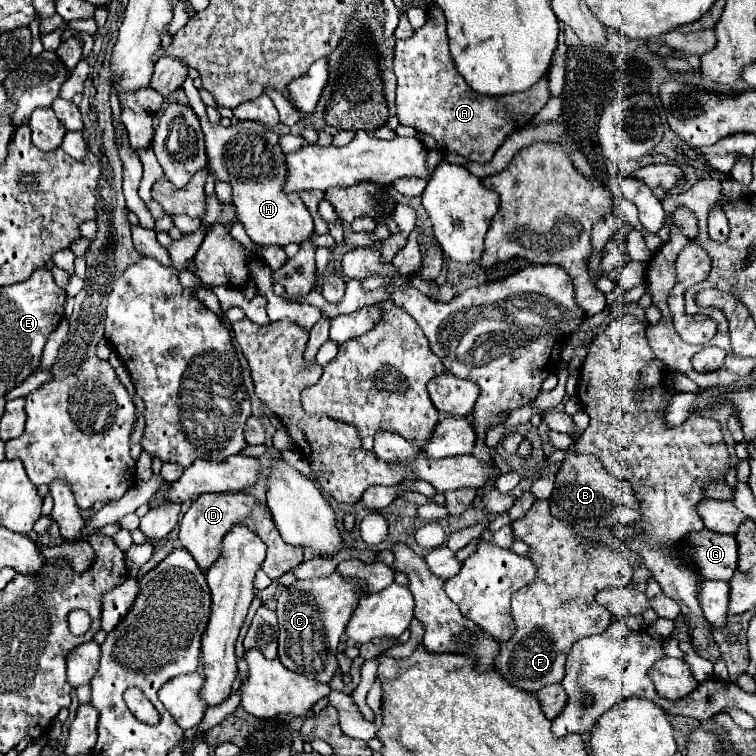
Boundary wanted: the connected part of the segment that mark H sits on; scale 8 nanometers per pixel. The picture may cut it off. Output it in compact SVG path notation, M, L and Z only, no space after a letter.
M205 114L199 116L203 134L205 134L205 146L207 146L207 156L209 164L213 166L215 178L217 180L229 180L233 186L233 204L237 210L237 220L243 222L247 236L259 244L259 246L287 246L291 242L301 244L301 240L307 240L313 234L313 216L309 214L307 206L299 198L299 194L285 194L283 184L285 184L285 154L279 148L279 136L275 130L261 122L237 122L235 126L223 128L221 124L211 124Z

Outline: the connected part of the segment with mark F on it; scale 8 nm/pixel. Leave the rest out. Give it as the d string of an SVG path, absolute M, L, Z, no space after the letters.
M535 502L521 520L513 522L511 528L513 528L515 538L523 540L529 546L527 558L531 558L531 562L535 564L537 578L511 596L515 632L507 642L499 642L499 654L497 654L495 666L503 674L503 678L509 680L511 684L529 692L537 692L547 684L555 684L563 680L567 654L577 640L591 636L591 634L599 634L609 626L611 614L605 608L597 608L595 594L607 586L629 586L633 568L629 566L627 556L621 554L619 550L603 542L591 542L583 538L581 534L577 534L573 526L569 526L569 522L557 520L549 512L547 502Z

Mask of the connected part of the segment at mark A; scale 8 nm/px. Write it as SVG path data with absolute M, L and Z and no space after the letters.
M439 6L427 8L427 22L407 40L397 40L395 76L397 76L397 116L403 126L413 126L435 138L441 152L455 152L467 160L487 164L505 138L517 128L527 126L533 116L549 102L547 78L519 94L483 96L467 86L455 70L449 54L445 16Z

